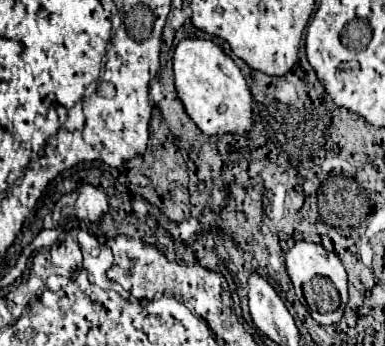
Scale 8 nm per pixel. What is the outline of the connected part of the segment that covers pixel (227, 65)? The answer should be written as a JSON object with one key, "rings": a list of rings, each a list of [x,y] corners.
{"rings":[[[187,37],[173,49],[173,75],[179,99],[185,105],[187,115],[197,123],[205,135],[219,133],[247,133],[253,127],[251,115],[251,93],[241,75],[223,49],[211,39]]]}

